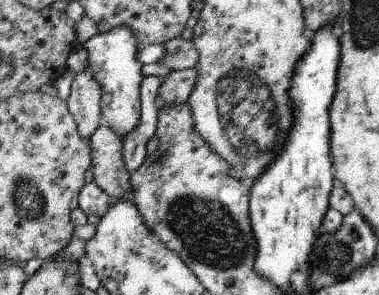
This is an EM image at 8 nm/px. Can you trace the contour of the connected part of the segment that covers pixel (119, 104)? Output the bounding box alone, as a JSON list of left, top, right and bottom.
[82,27,142,139]

